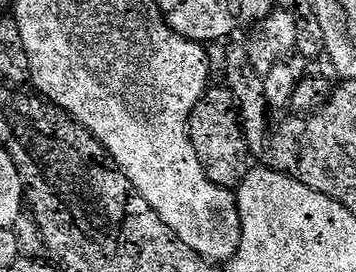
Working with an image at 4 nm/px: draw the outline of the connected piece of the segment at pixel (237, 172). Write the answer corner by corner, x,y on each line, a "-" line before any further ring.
213,86
210,95
200,100
200,104
192,110
188,122
188,135
192,138
192,147
206,171
206,177
214,181
214,185
229,189
239,188
240,182
247,177
250,170
250,152
244,139
240,116
237,114
237,101
228,87

